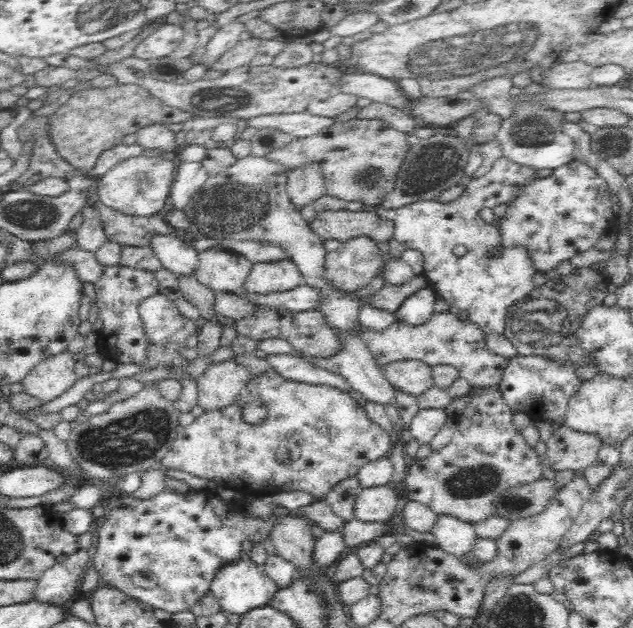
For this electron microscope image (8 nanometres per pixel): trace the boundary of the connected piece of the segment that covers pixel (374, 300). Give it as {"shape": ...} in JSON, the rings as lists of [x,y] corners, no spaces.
{"shape":[[[415,275],[415,278],[412,278],[408,283],[399,286],[385,283],[381,290],[365,297],[365,302],[375,308],[394,313],[407,296],[411,296],[427,286],[429,286],[429,282],[425,276]]]}

